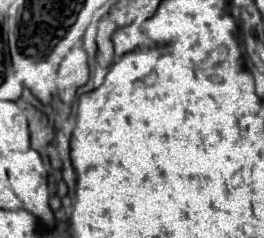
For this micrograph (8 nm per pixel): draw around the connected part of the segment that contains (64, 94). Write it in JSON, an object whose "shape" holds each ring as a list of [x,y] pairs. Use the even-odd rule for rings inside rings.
{"shape":[[[76,46],[72,48],[66,58],[60,64],[58,70],[58,80],[56,80],[56,88],[58,88],[58,96],[64,104],[72,104],[76,98],[76,92],[80,86],[84,86],[88,82],[88,60],[86,60],[86,52]]]}

